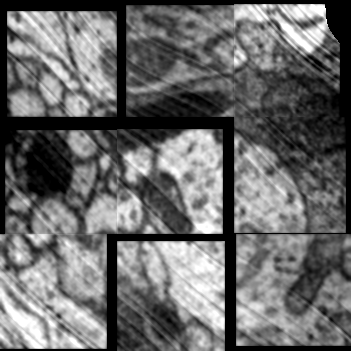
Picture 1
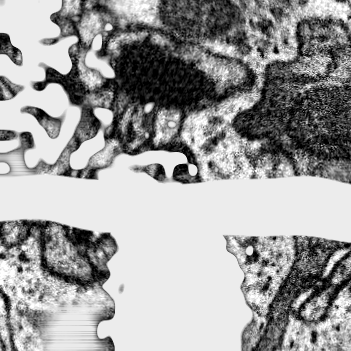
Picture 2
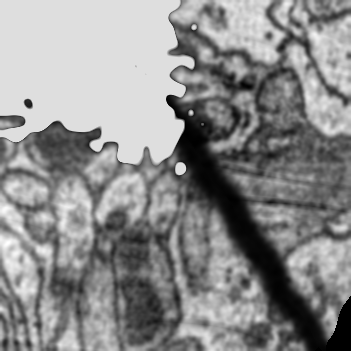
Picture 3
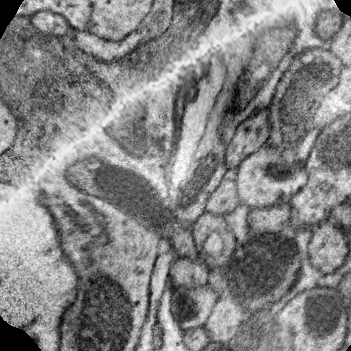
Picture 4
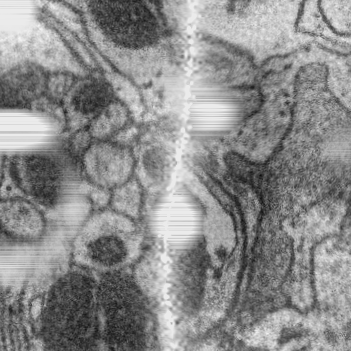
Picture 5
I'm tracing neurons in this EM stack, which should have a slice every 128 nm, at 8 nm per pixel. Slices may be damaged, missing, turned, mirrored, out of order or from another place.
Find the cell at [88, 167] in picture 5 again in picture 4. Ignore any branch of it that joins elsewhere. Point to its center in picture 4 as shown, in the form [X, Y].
[206, 223]

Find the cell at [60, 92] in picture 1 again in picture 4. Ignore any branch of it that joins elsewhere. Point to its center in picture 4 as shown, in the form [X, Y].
[189, 308]

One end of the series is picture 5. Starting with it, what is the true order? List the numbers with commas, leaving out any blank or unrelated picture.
5, 4, 3, 1, 2

